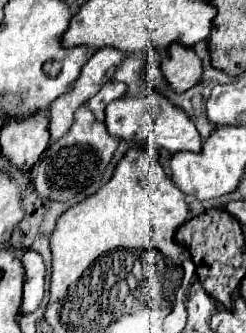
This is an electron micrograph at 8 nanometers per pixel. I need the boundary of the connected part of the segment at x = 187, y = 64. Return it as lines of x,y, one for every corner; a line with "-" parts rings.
172,44
164,52
164,56
160,60
160,70
162,70
162,76
166,78
168,86
176,94
186,92
202,78
200,58
196,56
196,52
192,48
186,48
182,44

